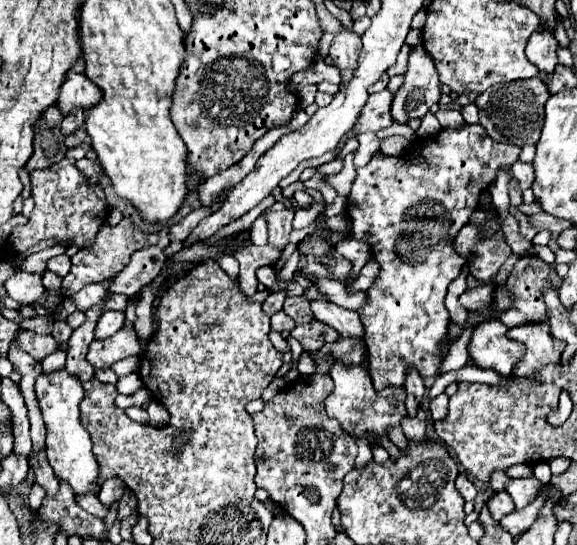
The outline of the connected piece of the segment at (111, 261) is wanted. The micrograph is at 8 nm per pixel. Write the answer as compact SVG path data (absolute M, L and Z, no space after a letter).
M122 219L116 227L110 225L102 225L96 243L88 249L80 249L74 257L72 257L72 269L62 280L61 295L70 297L74 293L80 291L84 285L88 283L96 283L96 281L104 281L108 277L114 277L120 269L124 269L124 265L128 265L128 257L132 257L132 253L136 249L146 247L148 243L156 243L158 235L150 233L144 235L130 219Z

